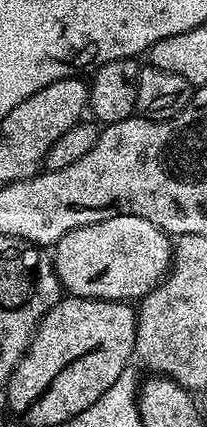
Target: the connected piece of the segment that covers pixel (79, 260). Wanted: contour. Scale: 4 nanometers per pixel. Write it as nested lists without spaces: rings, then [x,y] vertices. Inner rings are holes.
[[[116,215],[71,229],[58,243],[52,244],[51,258],[57,279],[70,296],[79,299],[106,299],[116,303],[140,301],[169,274],[173,262],[173,243],[163,229],[151,225],[151,221],[143,221],[143,217]]]

